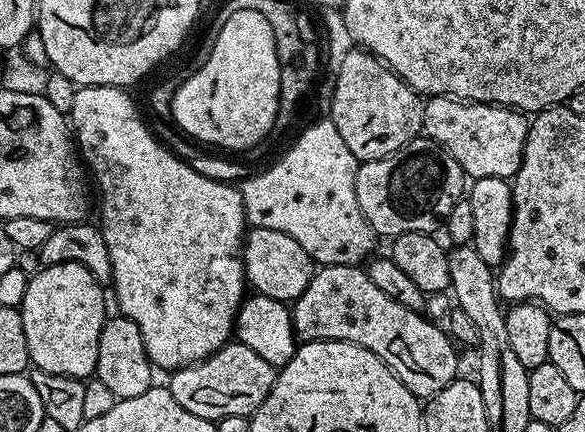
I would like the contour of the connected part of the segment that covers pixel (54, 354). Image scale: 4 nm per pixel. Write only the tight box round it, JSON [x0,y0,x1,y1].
[20,262,108,381]

